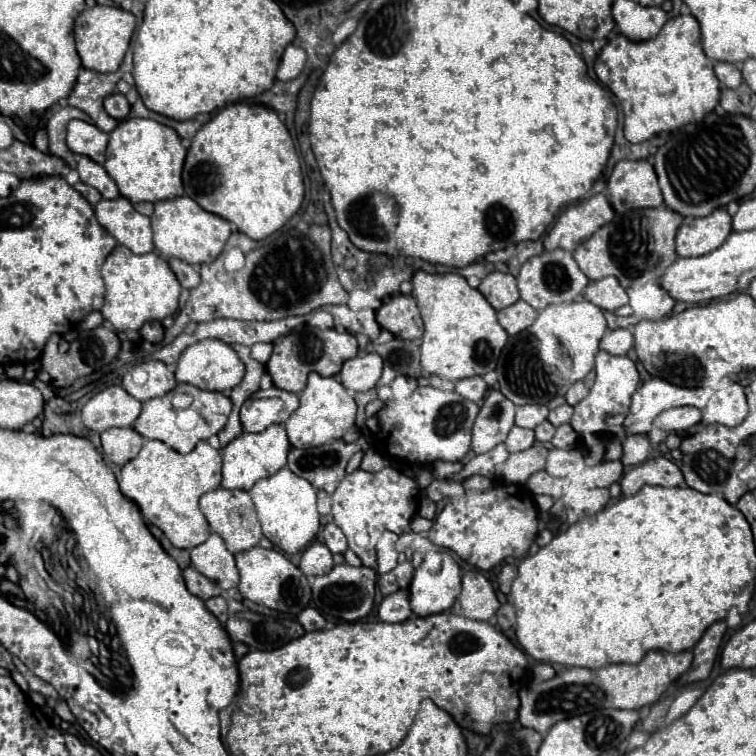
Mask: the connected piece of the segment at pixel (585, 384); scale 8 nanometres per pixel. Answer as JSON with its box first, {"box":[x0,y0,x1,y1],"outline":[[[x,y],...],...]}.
{"box":[565,371,595,405],"outline":[[[591,371],[583,381],[577,381],[575,385],[571,385],[569,391],[567,391],[567,395],[565,395],[567,403],[569,403],[569,405],[577,405],[577,403],[589,393],[589,389],[591,389],[591,385],[593,385],[593,379],[595,379],[595,373]]]}

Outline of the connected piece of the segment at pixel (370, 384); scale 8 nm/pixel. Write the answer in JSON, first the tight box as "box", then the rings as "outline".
{"box":[339,353,383,391],"outline":[[[367,353],[345,361],[343,369],[339,371],[339,379],[347,391],[369,391],[377,387],[381,371],[383,359],[377,353]]]}

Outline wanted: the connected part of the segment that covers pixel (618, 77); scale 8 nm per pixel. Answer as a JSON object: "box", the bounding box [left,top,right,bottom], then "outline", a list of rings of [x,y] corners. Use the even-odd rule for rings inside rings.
{"box":[595,15,719,143],"outline":[[[679,15],[669,19],[655,39],[643,43],[633,43],[623,35],[615,35],[601,49],[595,61],[595,73],[599,81],[609,87],[611,93],[619,99],[620,113],[624,115],[624,136],[631,143],[647,141],[661,131],[675,131],[683,125],[699,123],[719,103],[719,81],[713,73],[713,61],[703,53],[699,23],[693,15]]]}

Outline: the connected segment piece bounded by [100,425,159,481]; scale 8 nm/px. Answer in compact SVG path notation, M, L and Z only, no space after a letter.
M133 425L131 427L112 427L100 434L103 461L111 467L118 481L121 469L127 461L131 461L143 447L145 441L159 441L159 439L145 439L141 437Z

